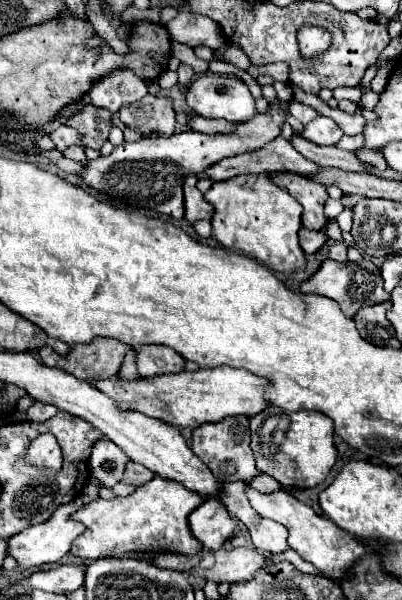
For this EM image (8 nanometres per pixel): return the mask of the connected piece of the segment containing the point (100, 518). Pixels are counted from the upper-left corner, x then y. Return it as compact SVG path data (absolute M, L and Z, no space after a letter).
M154 474L152 480L138 486L126 498L104 500L98 498L82 506L74 520L86 524L86 532L80 534L72 544L72 554L82 558L122 558L132 552L148 550L170 550L180 554L202 552L202 544L190 530L188 516L200 506L206 498L194 490L188 490L184 484Z

